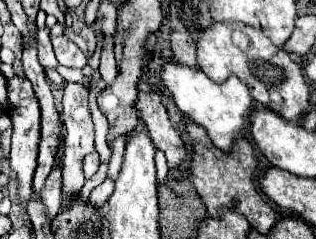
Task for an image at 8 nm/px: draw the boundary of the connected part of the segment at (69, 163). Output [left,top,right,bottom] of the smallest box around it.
[60,82,95,208]

